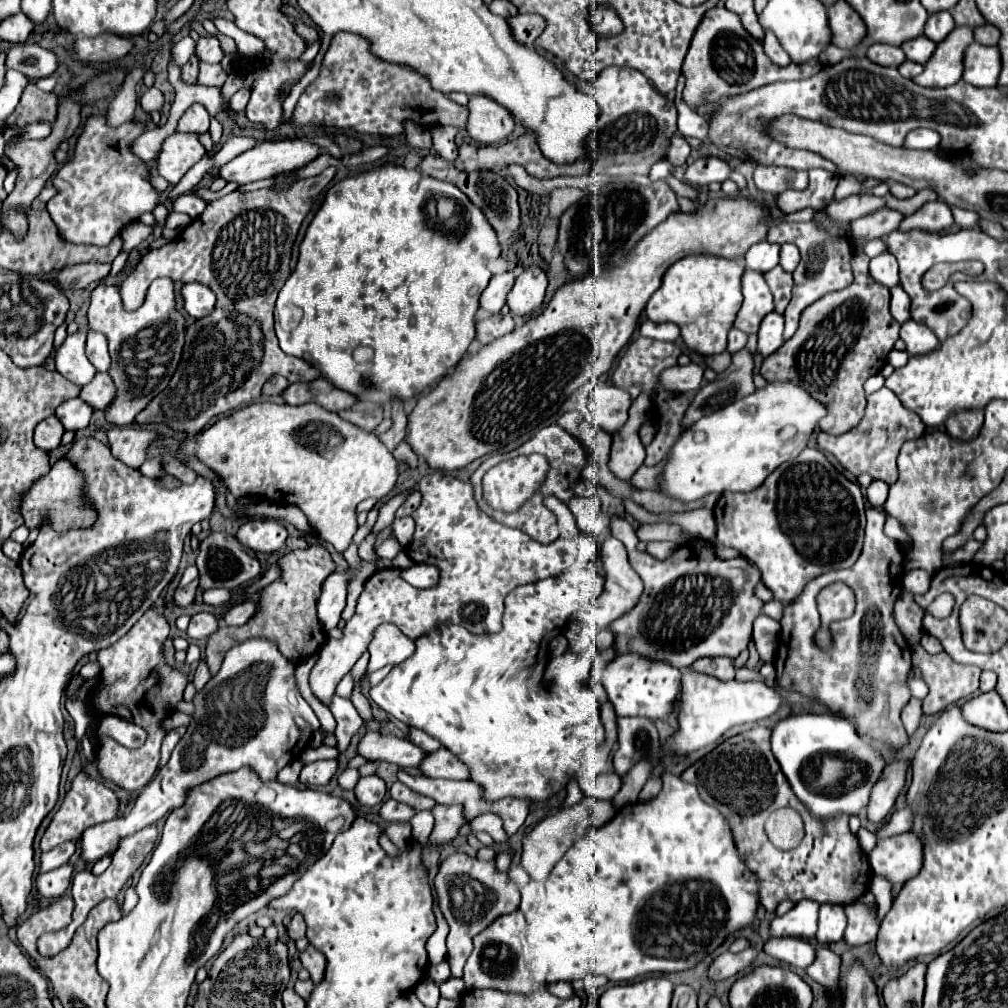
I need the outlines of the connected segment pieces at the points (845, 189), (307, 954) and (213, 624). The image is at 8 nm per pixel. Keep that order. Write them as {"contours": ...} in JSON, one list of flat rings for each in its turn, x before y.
{"contours":[[[844,175,844,177,840,177,840,183,836,187,836,199,842,201,850,195,860,195,860,191,862,191,862,181,858,181,852,175]],[[308,945,304,951,300,951,300,961,302,961,302,967,310,971,310,979,314,983,318,983,326,969,326,961,324,961,322,953,318,949,314,949,312,945]],[[194,613,190,617,190,625,186,629,188,637,190,639,204,639,204,637,210,637,212,633,218,631,218,621,212,613]]]}

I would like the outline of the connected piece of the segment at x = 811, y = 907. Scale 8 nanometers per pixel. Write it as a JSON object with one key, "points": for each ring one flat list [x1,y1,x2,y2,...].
{"points":[[800,901,784,917,776,917,770,923,770,937,802,937,812,939,818,925,818,903]]}

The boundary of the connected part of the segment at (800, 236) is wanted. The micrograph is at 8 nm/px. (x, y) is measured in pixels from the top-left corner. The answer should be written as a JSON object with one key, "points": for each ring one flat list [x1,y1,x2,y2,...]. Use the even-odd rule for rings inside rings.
{"points":[[780,223,770,227,768,233,768,241,770,243,792,243,800,249,800,263,794,271,794,289,792,289,792,301,784,311,784,341,790,339,798,327,798,319,800,313,812,305,814,301,818,301,820,297,832,293,832,291,840,291,844,287,848,287,852,283,852,269,848,265,848,253,850,257,854,255,854,247,850,247,846,243,846,239,838,239,838,237,830,237,826,233,822,233,822,229,818,229,818,225,810,223]]}

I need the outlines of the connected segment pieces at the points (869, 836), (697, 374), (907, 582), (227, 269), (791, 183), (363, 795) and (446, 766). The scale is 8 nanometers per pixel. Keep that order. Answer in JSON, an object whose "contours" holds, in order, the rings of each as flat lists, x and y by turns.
{"contours":[[[860,829,860,831,858,831,858,839,860,839,860,845,862,845,862,849,864,849,866,853,870,853,870,851,874,849,874,845,876,845,876,837,874,837,872,831]],[[696,363,690,365,674,365,664,369,658,375,658,383,666,389,666,391,674,391,674,393,686,393,686,391,696,391,700,389,704,377,704,369]],[[910,571,908,575,904,575,902,583,910,593,924,593,924,589,930,587,930,573,926,573,926,571]],[[328,167,320,175,302,179,294,183,290,189,278,191,278,189,258,189,258,191,234,191,228,193,212,203,206,205,204,213,198,215,186,229,178,233,178,237,164,247,150,251,138,265,138,269,124,279,120,285,122,301,126,309,138,309,144,293,148,289,148,283,154,281,156,277,170,277,172,281,180,283,190,283,198,281,210,287,216,293,216,309,194,321,192,325,186,327,186,343,182,351,182,359,178,363,178,369,174,377,170,379,170,385,150,401,150,405,136,417,136,423,166,423,170,429,186,435,196,435,200,433,210,419,224,415,226,411,236,411,252,401,256,401,262,395,264,383,272,375,284,375,288,381,314,381,320,379,320,371,298,359,286,355,278,347,278,339,274,335,274,303,278,297,278,291,290,277,290,253,292,245,296,241,298,229,308,215,312,207,312,199,318,197,318,193,332,181,336,169]],[[758,165,754,171,754,183,760,191,764,193,772,193,772,195,780,195,788,189,806,189,808,185,808,171,794,171,794,169,786,169,786,167,766,167,766,165]],[[372,775,372,777,362,777,356,785,356,799,362,803,362,805,368,805,368,807,374,807,378,803,384,801,388,793,388,785,384,779]],[[438,749,434,753,428,753,420,767,418,767,426,777,432,779,468,779,470,773,468,769,448,751,448,749]]]}

